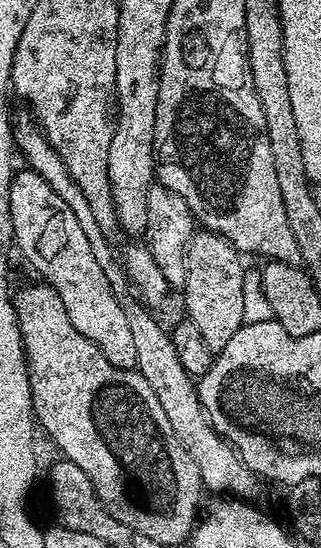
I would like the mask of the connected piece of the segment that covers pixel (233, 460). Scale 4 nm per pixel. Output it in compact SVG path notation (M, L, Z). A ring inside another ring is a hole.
M40 133L25 134L22 138L20 135L19 140L20 143L22 140L23 150L27 154L28 162L26 163L30 169L43 176L51 188L71 208L71 212L75 214L82 231L86 233L87 240L91 243L91 252L94 253L99 268L107 277L111 290L118 296L120 295L121 307L127 316L127 325L131 327L131 336L135 336L136 371L143 376L143 380L147 380L147 384L151 384L151 392L155 392L163 413L167 415L167 420L171 420L171 432L175 432L177 439L187 448L191 460L195 460L195 468L199 468L202 487L206 491L234 490L237 493L234 495L245 496L245 493L252 488L253 482L255 483L254 475L241 461L232 445L217 433L216 425L210 422L205 406L201 403L199 386L197 390L196 384L193 383L196 382L194 375L189 374L187 368L183 368L183 364L179 362L179 352L175 352L175 344L170 331L164 330L132 293L131 295L124 294L124 288L129 284L128 273L121 262L115 261L113 250L107 242L108 235L96 223L95 216L92 215L91 208L84 199L82 189L71 180L62 158Z

